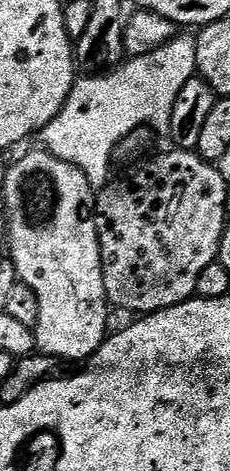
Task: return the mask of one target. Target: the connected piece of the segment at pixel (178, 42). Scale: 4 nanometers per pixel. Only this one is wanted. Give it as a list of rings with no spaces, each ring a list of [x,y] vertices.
[[[176,36],[164,46],[150,50],[136,58],[128,57],[122,66],[107,74],[76,77],[75,86],[69,92],[66,104],[45,124],[37,138],[42,149],[57,160],[65,160],[81,172],[96,192],[112,181],[111,158],[116,157],[118,145],[139,127],[152,131],[170,131],[173,104],[181,96],[181,88],[196,77],[197,52],[195,39]]]

